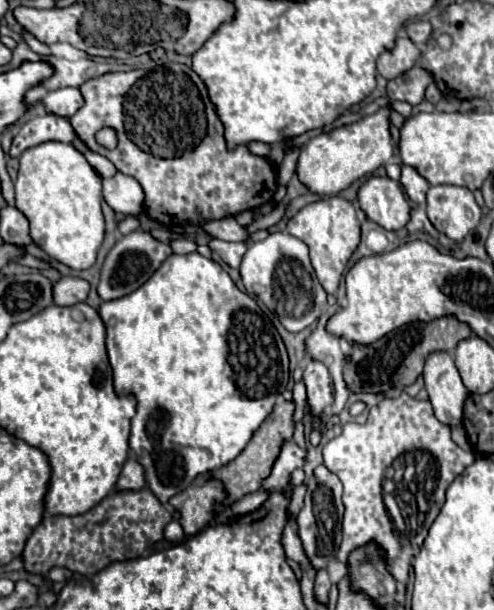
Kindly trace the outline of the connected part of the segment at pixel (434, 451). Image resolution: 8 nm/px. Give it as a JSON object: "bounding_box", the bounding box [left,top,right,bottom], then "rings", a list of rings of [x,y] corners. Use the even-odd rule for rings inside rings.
{"bounding_box":[324,393,474,583],"rings":[[[402,393],[402,395],[396,397],[396,399],[382,399],[378,405],[374,405],[374,407],[370,409],[366,423],[362,423],[362,425],[358,425],[358,423],[348,423],[348,425],[344,425],[344,427],[342,427],[342,433],[340,433],[338,437],[334,437],[332,441],[328,441],[326,447],[324,447],[324,465],[326,465],[332,473],[336,473],[338,479],[342,481],[342,485],[344,485],[344,509],[346,509],[346,511],[344,511],[344,519],[342,519],[342,545],[340,545],[340,551],[338,551],[338,559],[340,559],[342,563],[346,563],[346,557],[348,557],[348,553],[350,553],[352,549],[356,549],[356,547],[360,547],[360,545],[364,545],[364,543],[368,543],[368,541],[376,541],[376,543],[386,551],[386,567],[388,567],[388,571],[394,575],[396,581],[406,583],[406,579],[408,579],[408,569],[410,569],[410,563],[412,563],[412,559],[414,559],[414,553],[418,551],[420,543],[422,543],[422,541],[426,539],[426,535],[428,535],[430,525],[432,525],[434,519],[438,517],[438,513],[440,513],[440,509],[442,509],[442,505],[444,505],[444,501],[446,501],[446,489],[448,489],[448,485],[450,485],[468,465],[472,465],[472,463],[474,463],[474,453],[460,449],[460,447],[450,439],[450,427],[444,425],[444,423],[440,423],[440,421],[434,417],[434,411],[432,411],[430,401],[414,399],[414,397],[410,397],[408,393]]]}

